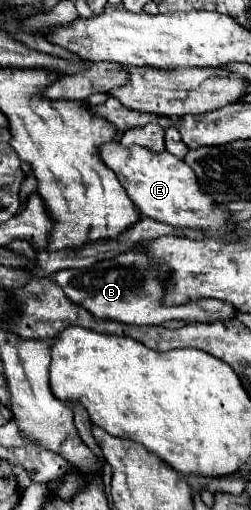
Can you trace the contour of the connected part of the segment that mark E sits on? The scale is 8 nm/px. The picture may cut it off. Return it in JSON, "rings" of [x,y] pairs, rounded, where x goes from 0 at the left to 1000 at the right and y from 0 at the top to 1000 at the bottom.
{"rings":[[[466,275],[394,286],[394,302],[402,314],[466,341],[506,384],[578,424],[697,447],[809,451],[817,463],[880,467],[912,451],[920,435],[904,435],[904,420],[793,373],[777,337],[705,306],[673,298],[602,298],[570,286],[490,286]]]}

